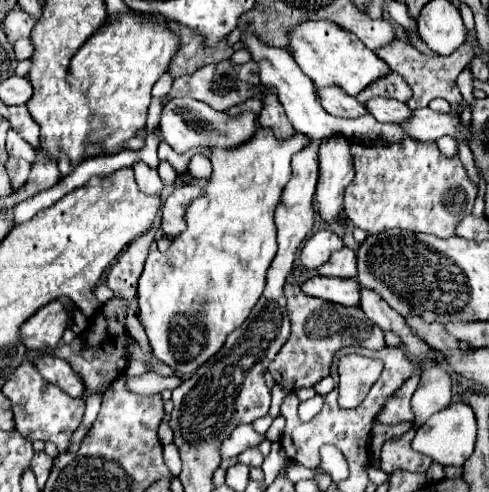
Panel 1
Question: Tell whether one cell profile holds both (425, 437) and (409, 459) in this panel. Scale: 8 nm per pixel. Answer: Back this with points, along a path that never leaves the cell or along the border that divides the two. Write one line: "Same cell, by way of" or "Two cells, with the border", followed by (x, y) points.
Two cells, with the border (417, 429), (415, 438), (411, 443), (412, 448), (416, 450), (416, 452), (420, 452), (420, 454), (425, 454), (426, 456), (432, 458), (433, 463)

